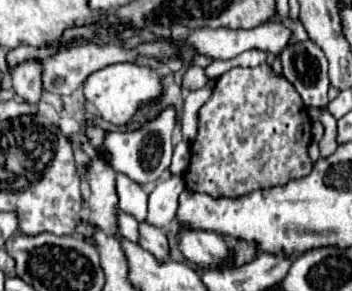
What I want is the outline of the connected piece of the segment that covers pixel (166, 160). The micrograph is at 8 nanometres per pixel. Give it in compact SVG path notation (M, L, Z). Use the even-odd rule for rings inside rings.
M169 107L165 109L155 121L143 125L139 131L131 131L131 133L107 133L105 139L105 149L111 155L111 165L115 171L125 173L129 179L133 179L139 185L147 185L147 183L157 183L161 177L167 175L169 163L171 163L171 133L175 127L175 109Z

